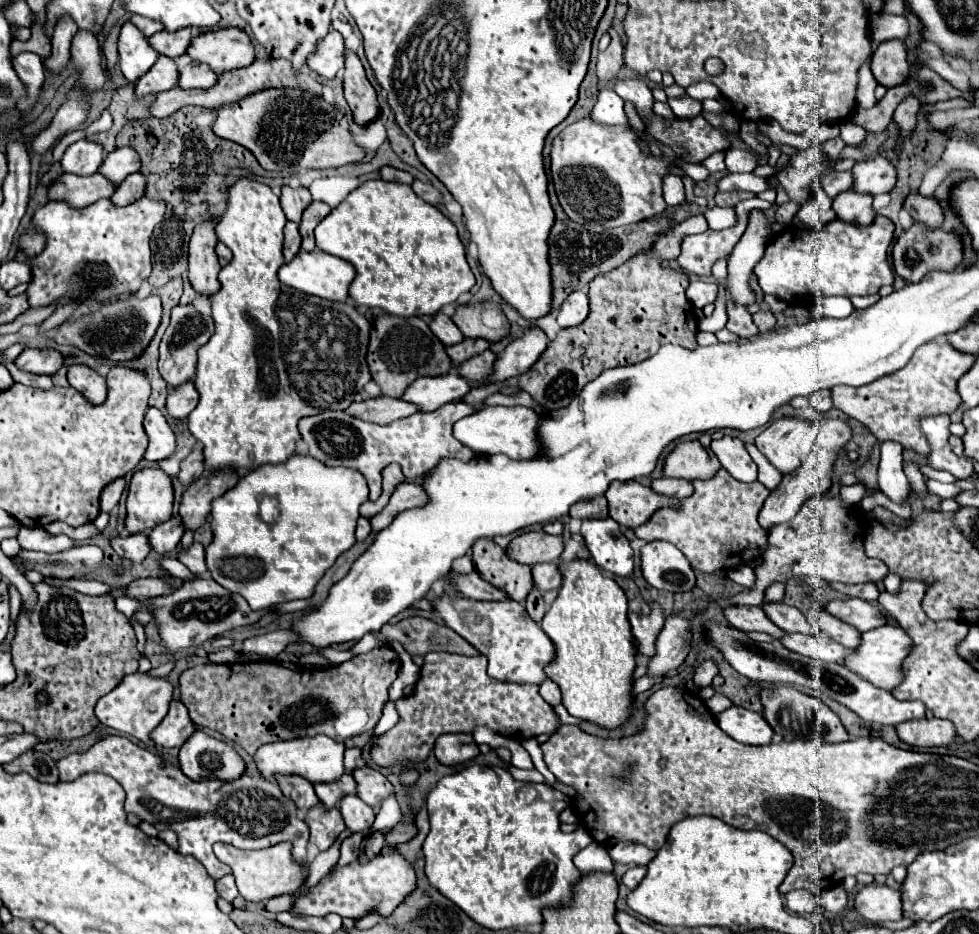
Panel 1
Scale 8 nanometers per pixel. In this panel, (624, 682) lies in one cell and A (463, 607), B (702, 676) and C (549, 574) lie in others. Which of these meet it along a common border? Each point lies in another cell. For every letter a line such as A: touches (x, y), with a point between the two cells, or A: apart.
A: touches (555, 649)
B: apart
C: touches (560, 575)

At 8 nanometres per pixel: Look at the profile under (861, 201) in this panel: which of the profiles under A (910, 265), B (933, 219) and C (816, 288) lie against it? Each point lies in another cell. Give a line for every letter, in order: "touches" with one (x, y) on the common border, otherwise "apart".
A: apart
B: apart
C: touches (855, 224)

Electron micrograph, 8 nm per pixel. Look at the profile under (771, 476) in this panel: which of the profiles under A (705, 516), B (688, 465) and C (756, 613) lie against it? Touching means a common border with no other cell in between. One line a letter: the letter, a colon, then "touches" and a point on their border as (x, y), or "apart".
A: touches (763, 484)
B: apart
C: apart

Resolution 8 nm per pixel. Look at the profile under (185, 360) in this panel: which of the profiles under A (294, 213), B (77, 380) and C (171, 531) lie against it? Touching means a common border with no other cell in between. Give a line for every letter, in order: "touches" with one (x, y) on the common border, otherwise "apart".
A: apart
B: apart
C: apart

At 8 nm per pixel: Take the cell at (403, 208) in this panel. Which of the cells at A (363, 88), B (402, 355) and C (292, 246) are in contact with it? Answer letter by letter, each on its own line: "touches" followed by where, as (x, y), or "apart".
A: apart
B: touches (398, 316)
C: apart

